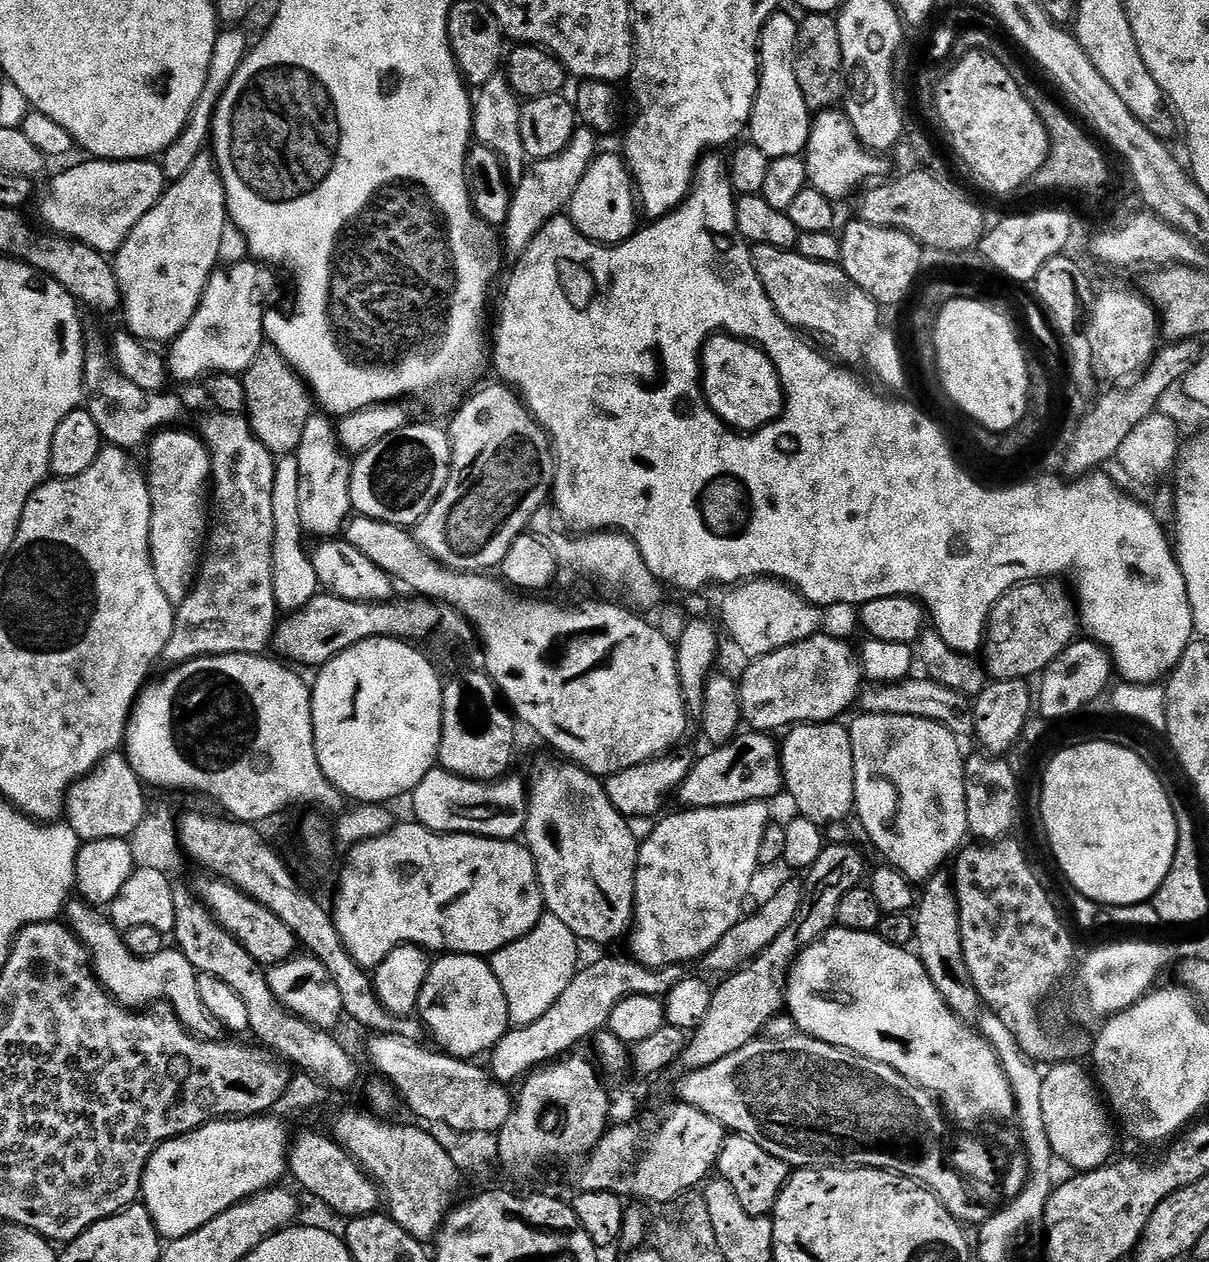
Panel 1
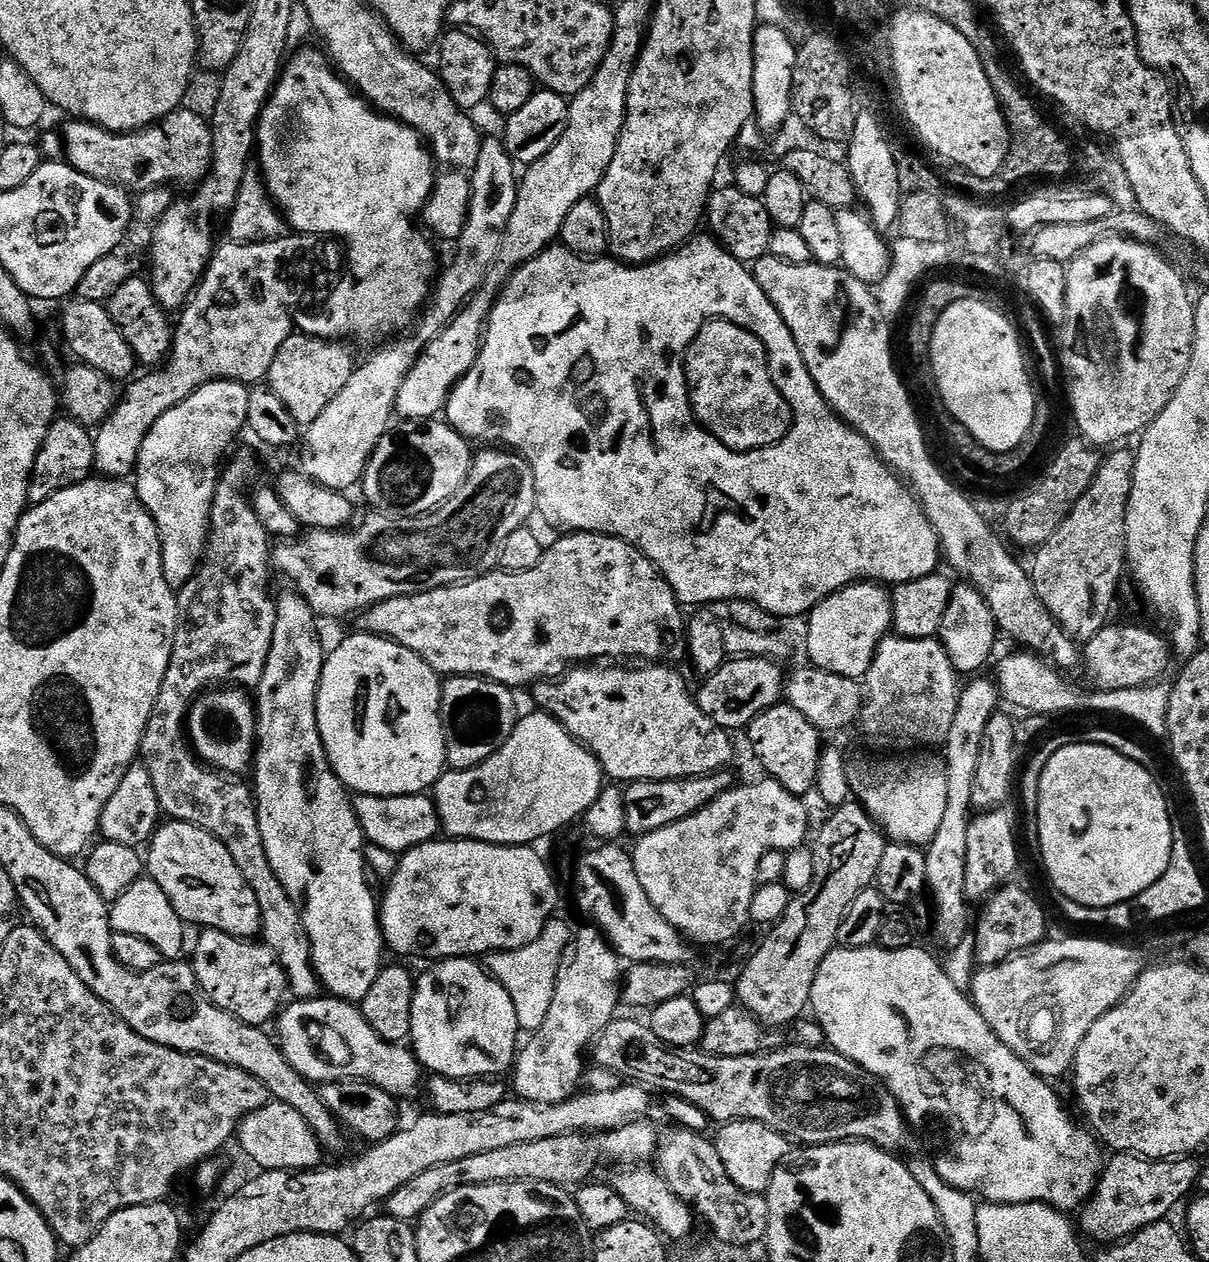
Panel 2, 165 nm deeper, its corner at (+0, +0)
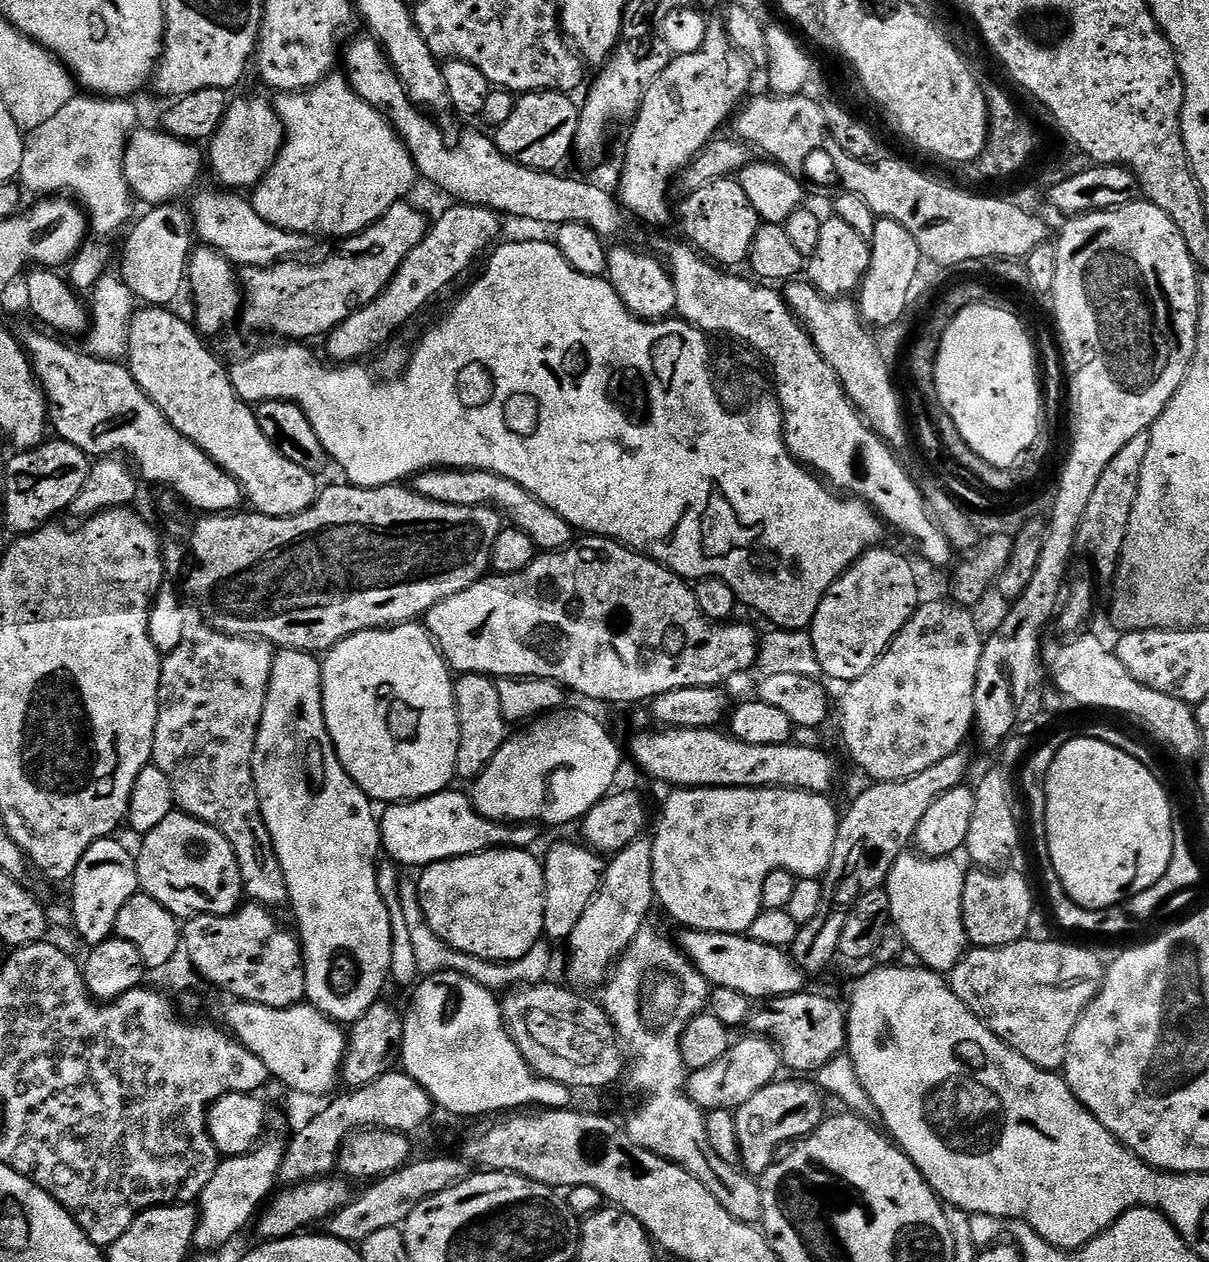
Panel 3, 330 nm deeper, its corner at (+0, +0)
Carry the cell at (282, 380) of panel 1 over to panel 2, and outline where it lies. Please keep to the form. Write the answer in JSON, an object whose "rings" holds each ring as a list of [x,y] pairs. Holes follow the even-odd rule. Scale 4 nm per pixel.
{"rings":[[[293,334],[278,346],[278,354],[274,362],[270,362],[270,370],[266,377],[267,387],[282,398],[286,410],[294,414],[294,418],[301,426],[315,422],[318,414],[334,402],[338,390],[350,382],[353,372],[356,371],[357,361],[352,361],[352,352],[347,343],[321,340],[319,336]]]}

